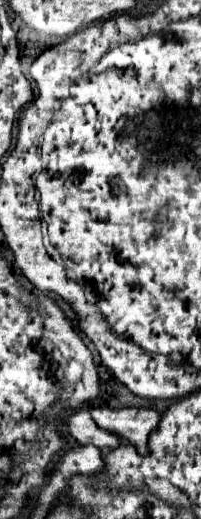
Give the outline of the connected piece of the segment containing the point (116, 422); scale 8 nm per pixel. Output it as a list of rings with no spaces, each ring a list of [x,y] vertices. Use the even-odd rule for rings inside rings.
[[[92,407],[92,419],[108,429],[116,431],[120,437],[130,441],[140,455],[148,455],[148,437],[160,425],[160,413],[154,409],[108,409],[108,407]]]

